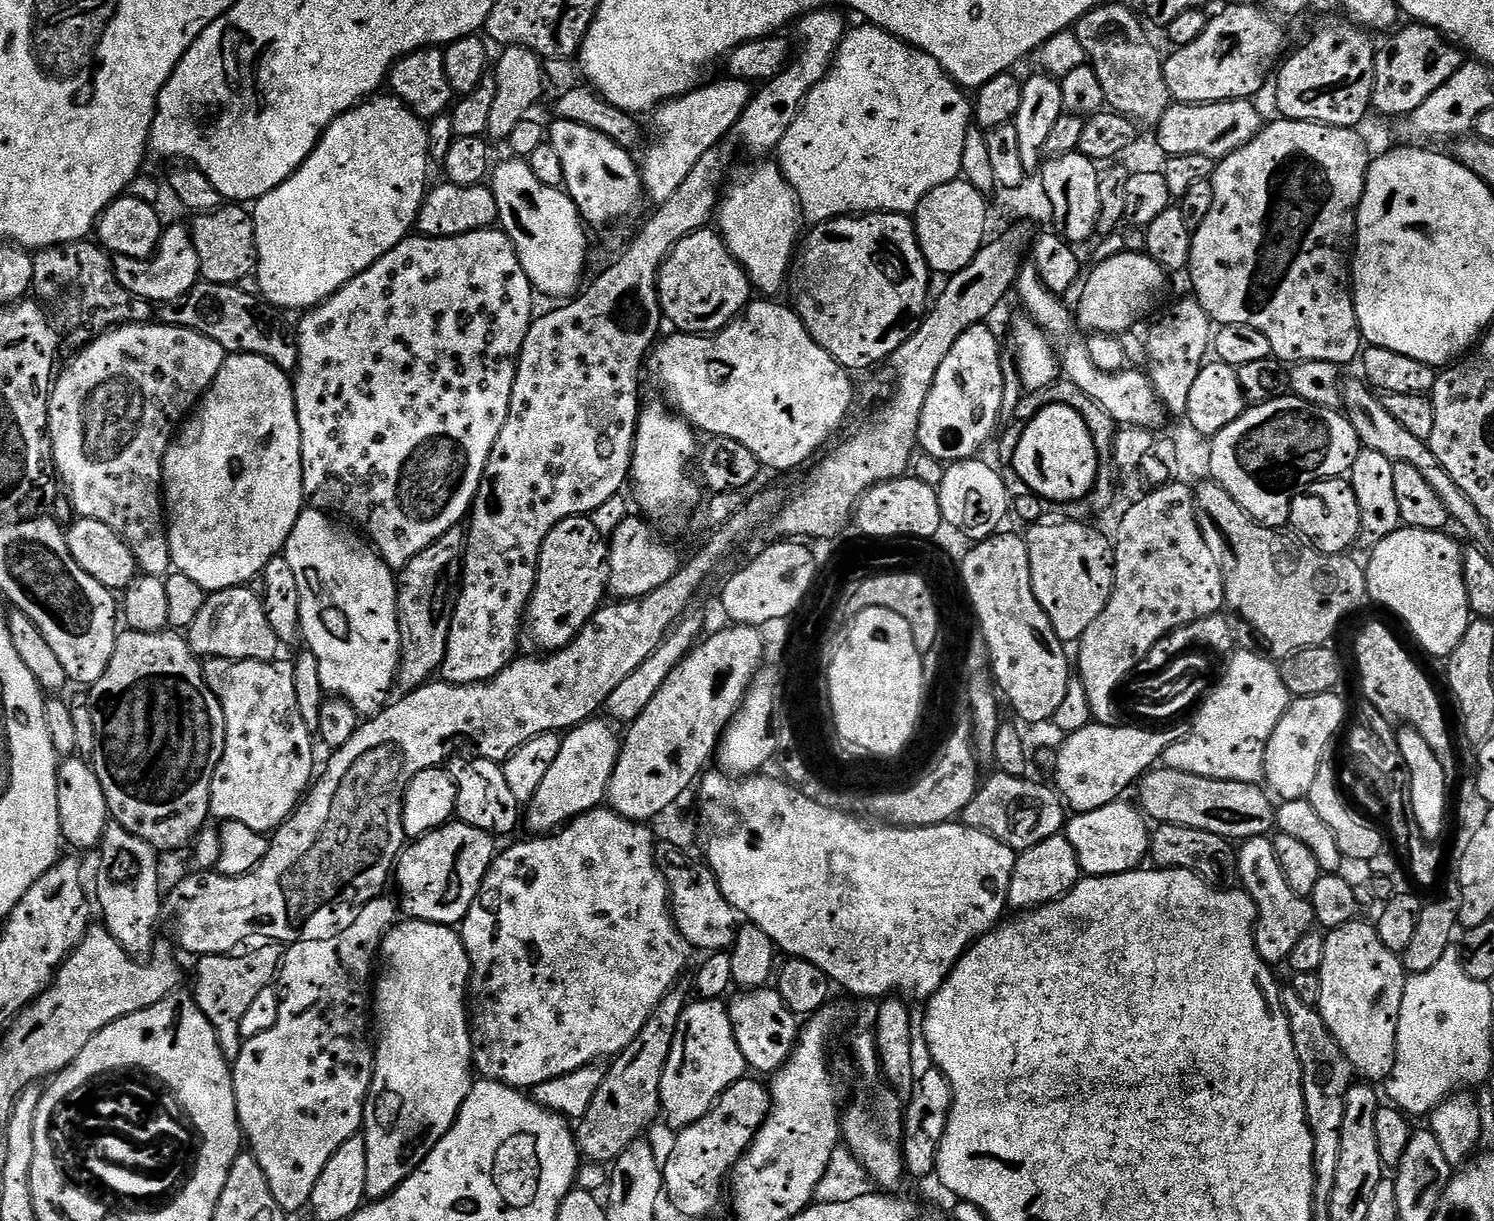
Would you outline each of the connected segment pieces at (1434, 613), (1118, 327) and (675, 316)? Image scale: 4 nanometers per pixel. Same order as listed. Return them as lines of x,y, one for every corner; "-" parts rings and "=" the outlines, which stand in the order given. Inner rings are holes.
1401,526
1390,538
1376,544
1371,549
1372,557
1366,560
1368,600
1389,608
1430,655
1441,658
1451,656
1470,623
1462,548
1446,533
=
1124,252
1099,263
1093,267
1095,270
1089,276
1080,296
1080,302
1076,305
1077,327
1085,333
1095,335
1120,336
1128,331
1142,318
1146,317
1154,306
1156,298
1165,290
1167,273
1158,266
1147,253
=
701,230
682,238
666,258
660,268
660,277
656,283
656,292
660,295
660,310
665,321
673,324
675,331
689,336
706,336
722,332
724,327
735,320
748,307
754,296
754,289
744,273
744,267
732,257
728,247
719,235
712,230

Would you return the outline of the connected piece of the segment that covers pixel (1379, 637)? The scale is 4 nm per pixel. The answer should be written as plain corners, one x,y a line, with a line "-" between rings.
1368,624
1356,640
1356,672
1360,675
1360,688
1367,703
1378,709
1385,718
1392,716
1424,739
1434,752
1442,774
1455,777
1456,756
1452,753
1452,736
1448,733
1448,720
1440,705
1440,696
1428,676
1412,661
1412,656
1400,645
1400,640
1384,624

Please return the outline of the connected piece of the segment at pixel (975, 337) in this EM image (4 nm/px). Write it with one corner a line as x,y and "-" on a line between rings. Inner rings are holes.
987,323
970,326
970,330
960,335
958,342
954,342
942,366
938,366
938,374
934,374
934,386
930,386
926,406
922,406
922,418
916,435
919,447
926,455
933,456
936,460
945,460
944,464
948,466
979,457
981,455
979,452
983,450
984,443
991,438
996,423
1000,424
1002,420
1000,411
1002,402
1006,398
1006,392
1004,392
1006,383
1003,380
1003,370
1000,365
1002,352
995,334
988,327

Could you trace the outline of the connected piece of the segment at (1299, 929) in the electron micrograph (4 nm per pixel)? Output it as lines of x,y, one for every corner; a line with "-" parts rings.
1268,836
1243,841
1236,857
1235,875
1240,876
1239,887
1247,892
1256,907
1256,949
1265,964
1282,965
1296,946
1313,931
1316,915
1311,899
1299,896
1286,882
1286,874
1278,862
1276,845

